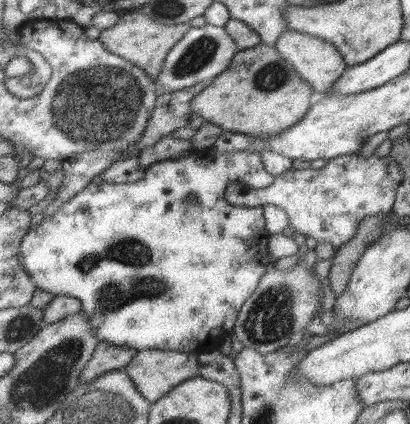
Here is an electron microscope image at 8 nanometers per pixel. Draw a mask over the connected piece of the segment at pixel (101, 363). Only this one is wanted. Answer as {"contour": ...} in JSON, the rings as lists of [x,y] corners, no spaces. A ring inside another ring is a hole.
{"contour":[[[106,341],[99,342],[85,367],[79,372],[78,381],[89,383],[106,371],[124,368],[135,355],[136,350],[132,347],[117,347]]]}

